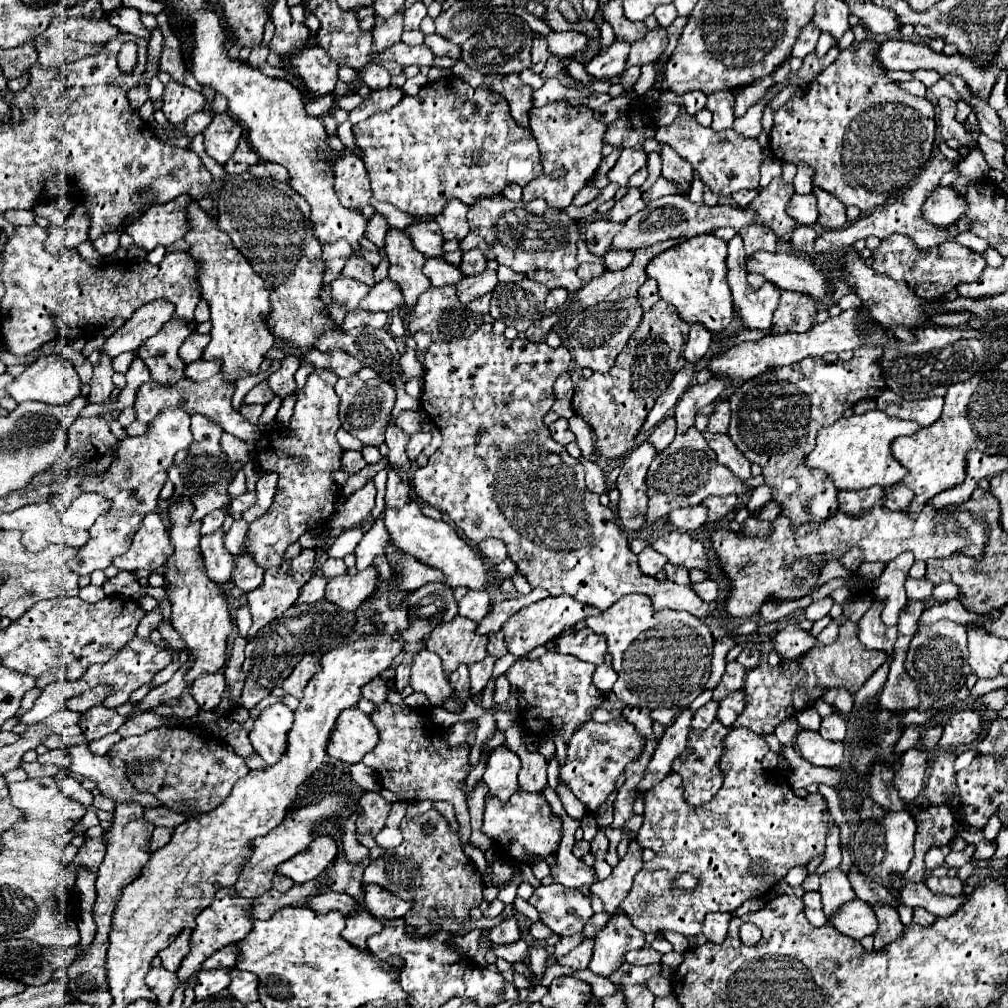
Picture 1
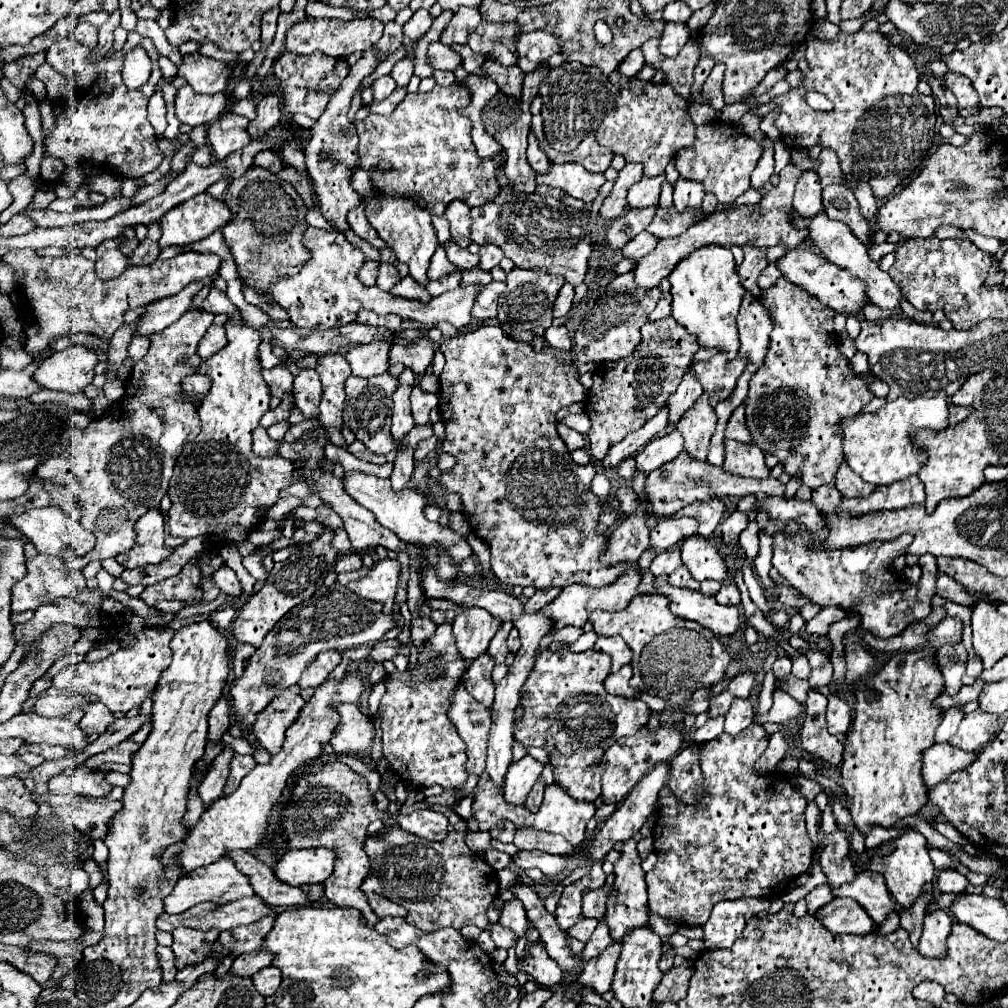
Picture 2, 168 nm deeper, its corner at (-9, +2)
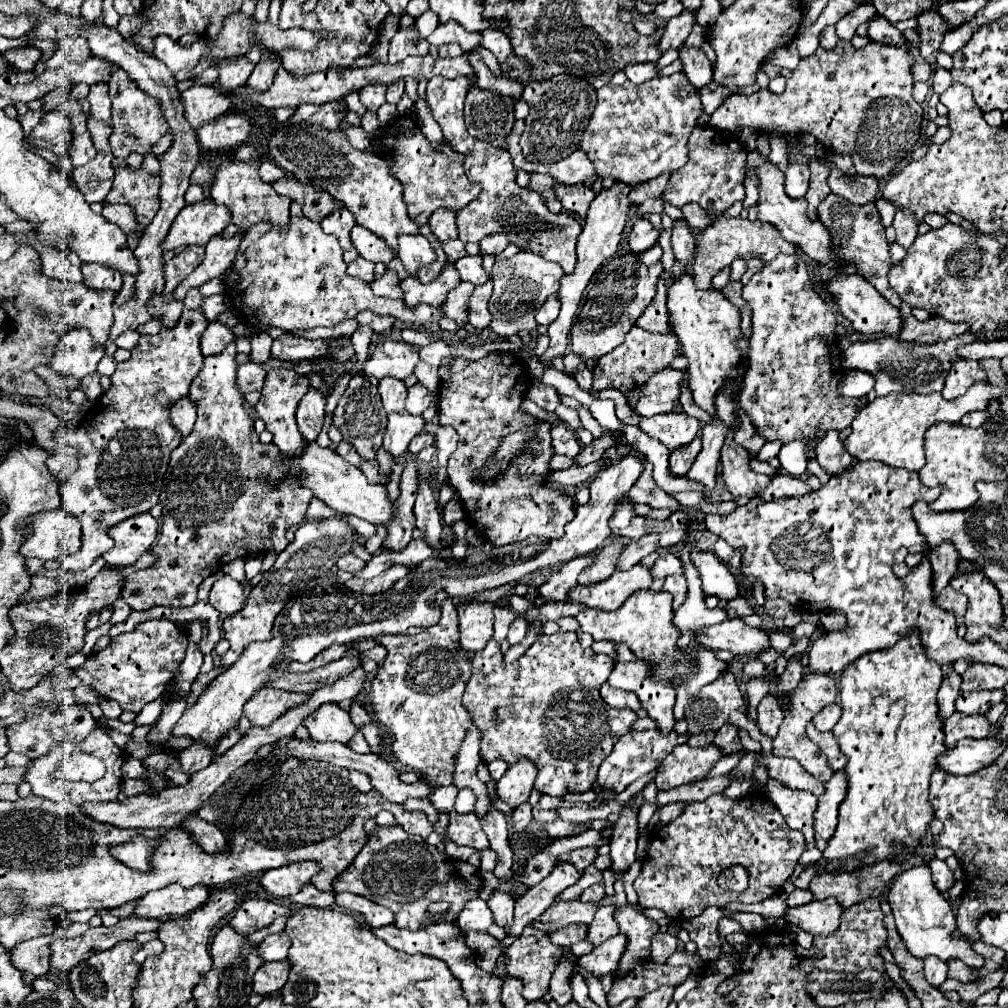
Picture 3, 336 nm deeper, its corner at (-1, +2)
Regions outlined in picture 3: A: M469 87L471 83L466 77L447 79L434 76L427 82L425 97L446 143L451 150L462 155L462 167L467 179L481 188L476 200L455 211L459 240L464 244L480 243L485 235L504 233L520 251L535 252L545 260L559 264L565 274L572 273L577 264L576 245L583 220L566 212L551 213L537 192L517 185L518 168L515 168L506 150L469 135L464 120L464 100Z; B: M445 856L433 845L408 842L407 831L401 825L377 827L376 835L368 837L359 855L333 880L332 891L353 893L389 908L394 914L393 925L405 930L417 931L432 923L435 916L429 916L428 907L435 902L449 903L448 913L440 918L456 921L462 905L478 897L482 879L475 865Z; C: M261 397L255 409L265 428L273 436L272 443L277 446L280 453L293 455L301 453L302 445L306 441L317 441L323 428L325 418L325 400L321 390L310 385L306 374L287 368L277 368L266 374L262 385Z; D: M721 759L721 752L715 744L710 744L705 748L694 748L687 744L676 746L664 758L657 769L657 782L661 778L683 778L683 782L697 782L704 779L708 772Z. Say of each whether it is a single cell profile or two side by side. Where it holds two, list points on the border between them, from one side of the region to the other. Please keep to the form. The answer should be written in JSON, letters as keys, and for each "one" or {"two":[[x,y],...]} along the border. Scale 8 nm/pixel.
{"A":"one","B":"one","C":{"two":[[310,385],[301,397],[295,411],[296,425],[305,441]]},"D":"one"}

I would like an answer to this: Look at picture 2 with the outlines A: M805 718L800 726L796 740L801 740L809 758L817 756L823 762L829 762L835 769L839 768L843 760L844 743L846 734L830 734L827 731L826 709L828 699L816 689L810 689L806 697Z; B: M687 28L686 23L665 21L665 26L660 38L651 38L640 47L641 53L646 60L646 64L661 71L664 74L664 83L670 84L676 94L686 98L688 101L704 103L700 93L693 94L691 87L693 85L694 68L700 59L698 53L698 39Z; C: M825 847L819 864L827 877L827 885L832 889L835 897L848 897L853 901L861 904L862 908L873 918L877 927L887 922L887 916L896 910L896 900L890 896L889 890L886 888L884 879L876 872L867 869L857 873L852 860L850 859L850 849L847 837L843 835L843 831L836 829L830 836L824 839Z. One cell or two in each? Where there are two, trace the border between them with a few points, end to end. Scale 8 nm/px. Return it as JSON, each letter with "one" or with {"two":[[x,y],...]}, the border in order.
{"A":"one","B":{"two":[[691,35],[674,57],[661,54],[658,51],[658,38]]},"C":{"two":[[858,873],[851,882],[831,888]]}}

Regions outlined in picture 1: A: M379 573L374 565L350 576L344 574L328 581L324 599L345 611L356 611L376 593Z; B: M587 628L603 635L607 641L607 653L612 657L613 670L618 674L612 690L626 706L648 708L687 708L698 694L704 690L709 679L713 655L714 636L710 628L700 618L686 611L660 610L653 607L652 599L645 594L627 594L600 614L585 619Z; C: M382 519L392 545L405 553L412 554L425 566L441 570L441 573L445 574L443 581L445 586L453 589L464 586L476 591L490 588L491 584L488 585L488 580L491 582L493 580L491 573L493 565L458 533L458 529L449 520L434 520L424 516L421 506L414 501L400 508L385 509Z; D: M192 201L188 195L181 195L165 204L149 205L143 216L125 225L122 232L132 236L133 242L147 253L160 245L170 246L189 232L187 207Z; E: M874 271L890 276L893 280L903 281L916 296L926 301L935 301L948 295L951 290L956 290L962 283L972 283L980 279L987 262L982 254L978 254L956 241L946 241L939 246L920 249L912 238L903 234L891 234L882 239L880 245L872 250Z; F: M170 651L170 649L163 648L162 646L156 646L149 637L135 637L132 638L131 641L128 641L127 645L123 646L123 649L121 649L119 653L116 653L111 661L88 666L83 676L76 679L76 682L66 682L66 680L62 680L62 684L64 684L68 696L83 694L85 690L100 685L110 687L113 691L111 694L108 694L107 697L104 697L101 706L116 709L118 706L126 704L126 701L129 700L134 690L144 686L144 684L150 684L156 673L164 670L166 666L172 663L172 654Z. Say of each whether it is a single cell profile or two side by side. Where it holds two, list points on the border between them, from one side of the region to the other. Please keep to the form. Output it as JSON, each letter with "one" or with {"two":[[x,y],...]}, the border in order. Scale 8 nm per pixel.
{"A":"one","B":"one","C":"one","D":"one","E":"one","F":"one"}

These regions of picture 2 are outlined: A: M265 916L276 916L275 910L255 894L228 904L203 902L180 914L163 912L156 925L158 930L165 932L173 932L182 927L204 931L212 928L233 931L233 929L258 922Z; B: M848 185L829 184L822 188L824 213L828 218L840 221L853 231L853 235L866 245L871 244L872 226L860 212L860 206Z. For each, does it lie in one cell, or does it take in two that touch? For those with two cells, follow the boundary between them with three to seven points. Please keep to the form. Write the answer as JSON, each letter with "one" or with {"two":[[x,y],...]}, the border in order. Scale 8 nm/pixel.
{"A":"one","B":"one"}

